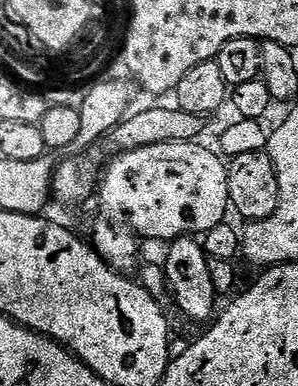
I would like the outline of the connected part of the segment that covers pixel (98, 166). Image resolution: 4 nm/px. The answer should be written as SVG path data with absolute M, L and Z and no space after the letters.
M173 105L170 106L150 106L147 110L140 111L139 114L131 113L124 117L108 136L84 151L82 155L61 159L54 170L53 201L63 202L66 206L74 206L77 202L93 199L108 159L121 154L123 150L148 148L152 144L193 142L201 139L203 119L197 114L189 114Z

